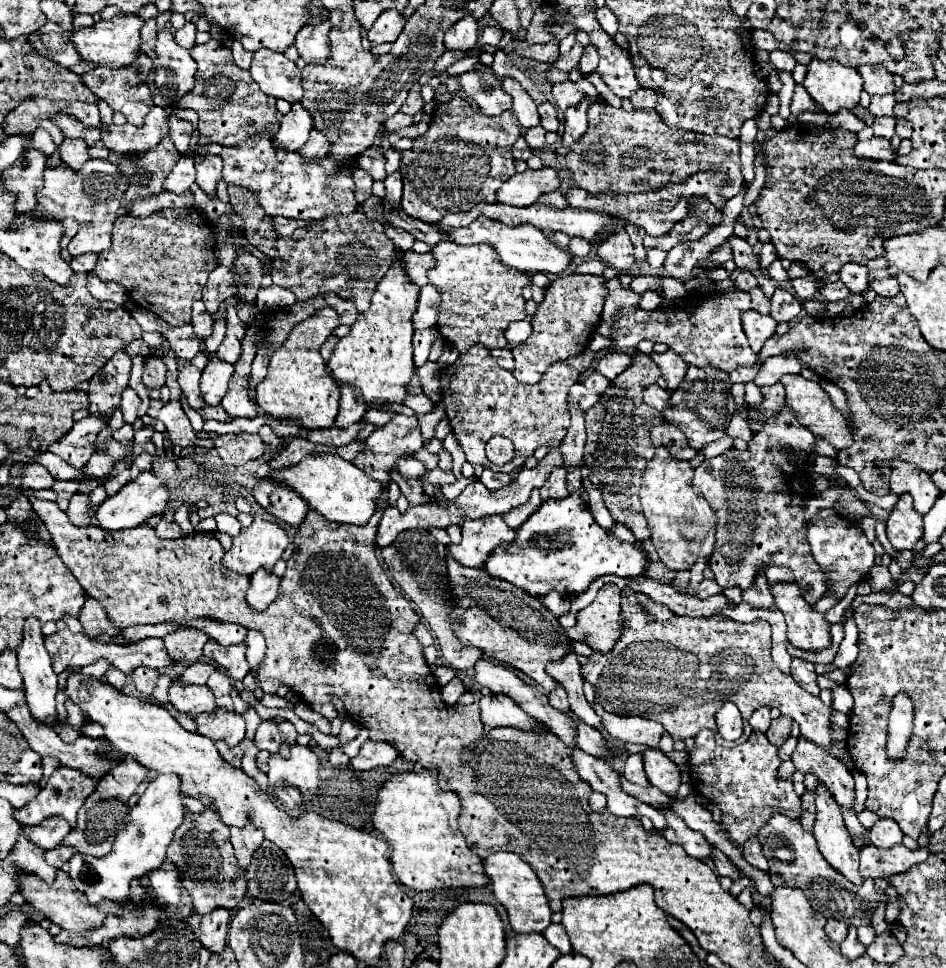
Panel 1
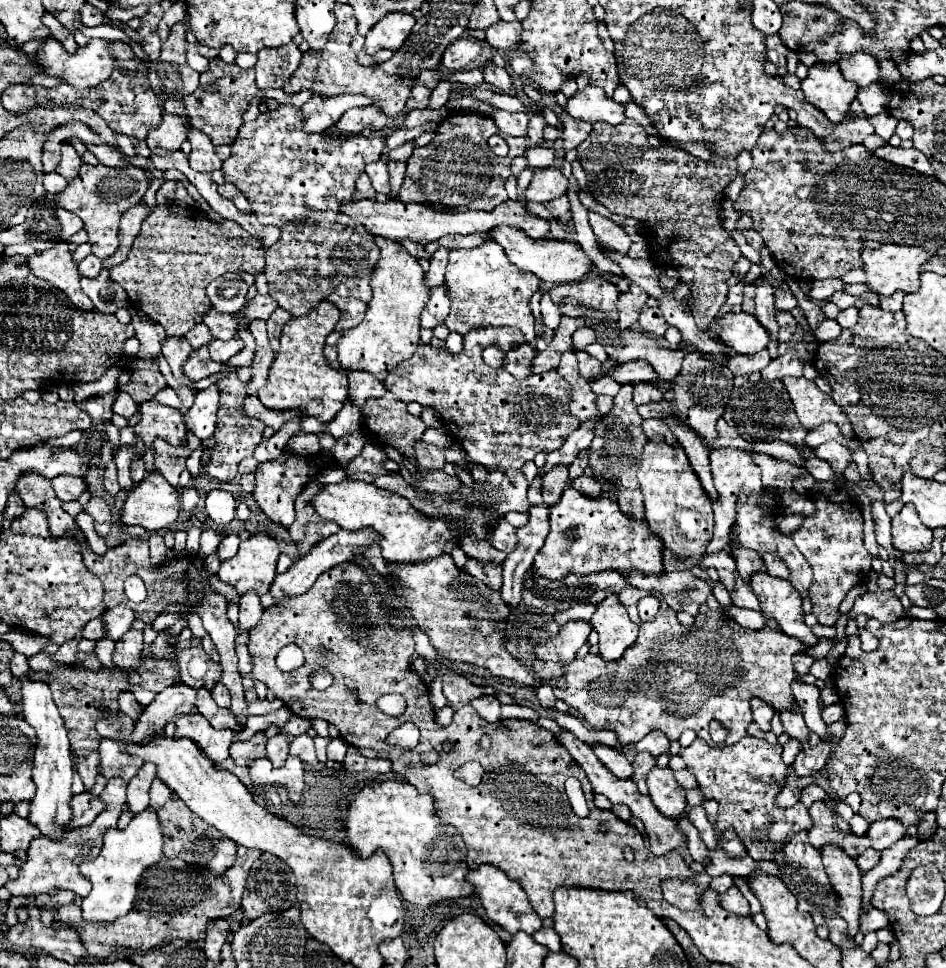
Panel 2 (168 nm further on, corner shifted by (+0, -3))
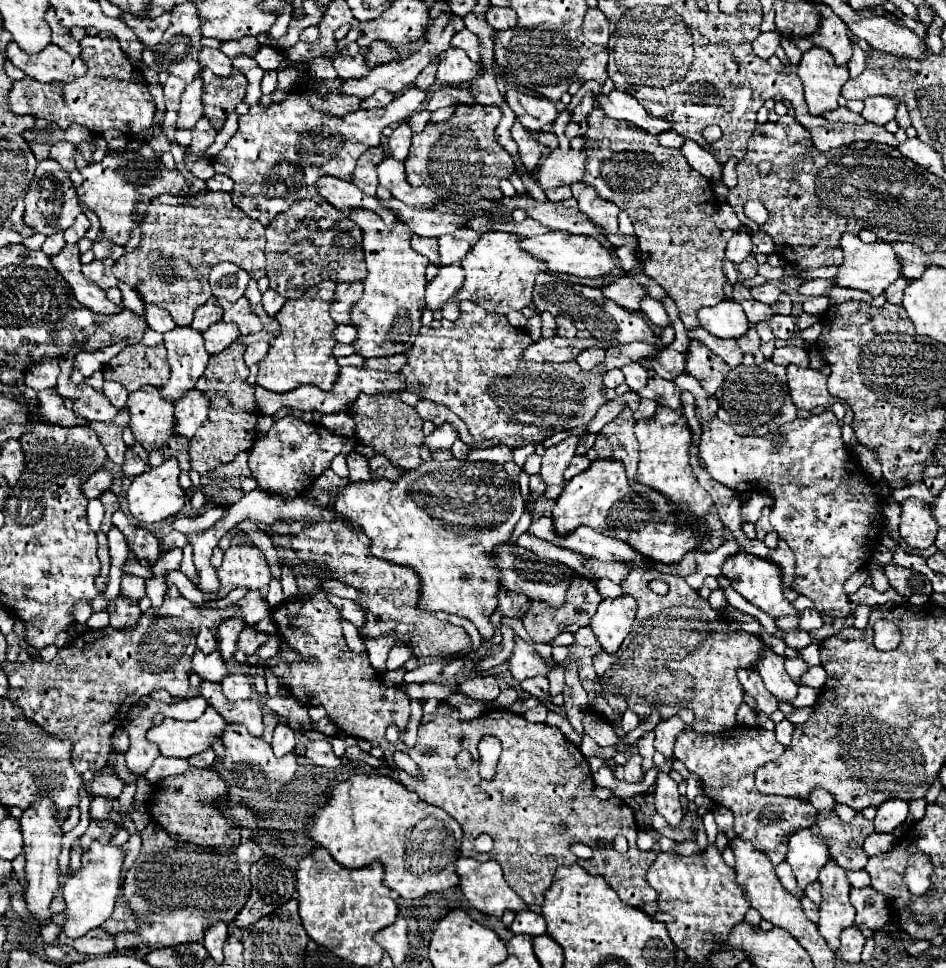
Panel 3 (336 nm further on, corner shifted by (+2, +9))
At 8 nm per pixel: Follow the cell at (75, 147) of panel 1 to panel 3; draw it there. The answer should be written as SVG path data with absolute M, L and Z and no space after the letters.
M61 140L59 144L55 144L55 146L51 148L51 154L49 154L49 156L51 156L55 162L59 162L59 166L61 166L63 170L73 172L73 170L75 170L73 154L75 154L75 146L73 146L71 142L67 142L67 140Z

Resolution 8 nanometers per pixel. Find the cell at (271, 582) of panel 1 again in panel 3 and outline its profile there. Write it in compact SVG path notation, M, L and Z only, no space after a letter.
M233 616L229 620L223 620L219 624L219 640L221 640L221 656L223 660L229 660L235 654L235 644L239 638L239 632L245 628L245 620L241 616Z

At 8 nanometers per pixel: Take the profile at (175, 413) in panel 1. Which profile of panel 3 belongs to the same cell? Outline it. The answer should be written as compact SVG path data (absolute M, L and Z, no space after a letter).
M147 386L131 392L127 408L133 436L147 452L163 448L175 434L175 406L161 396L159 388Z

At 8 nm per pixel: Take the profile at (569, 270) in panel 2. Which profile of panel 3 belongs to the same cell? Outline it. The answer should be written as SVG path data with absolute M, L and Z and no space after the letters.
M549 230L547 234L541 234L541 238L523 238L519 242L519 248L531 256L537 256L547 262L547 268L551 272L567 272L575 276L591 276L601 278L609 274L617 266L617 258L613 252L605 250L595 238L591 236L577 236L563 230Z

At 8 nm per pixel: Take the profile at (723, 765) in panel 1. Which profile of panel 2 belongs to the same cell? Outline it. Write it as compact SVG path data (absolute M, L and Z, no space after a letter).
M745 736L733 746L711 748L705 740L695 738L689 748L679 750L679 756L685 760L687 770L697 778L703 796L719 804L717 828L721 832L733 828L753 860L773 860L773 854L779 852L793 834L813 826L809 810L803 804L795 804L787 810L775 806L775 796L785 780L787 768L781 760L781 744Z

